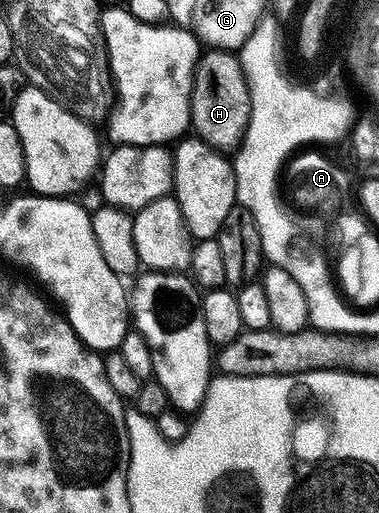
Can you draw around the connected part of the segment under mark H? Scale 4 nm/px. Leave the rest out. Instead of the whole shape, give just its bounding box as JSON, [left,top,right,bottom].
[191,50,251,154]

